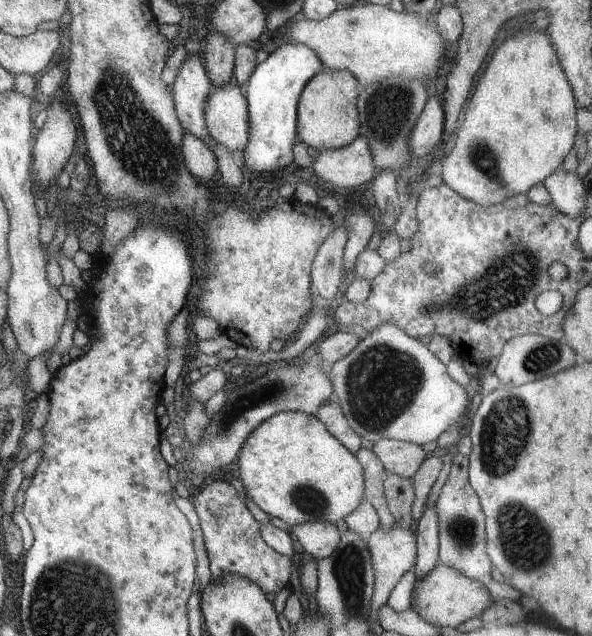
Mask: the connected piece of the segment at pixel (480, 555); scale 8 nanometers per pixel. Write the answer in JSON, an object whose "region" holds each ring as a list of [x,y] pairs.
{"region":[[[455,452],[449,473],[441,487],[435,503],[438,532],[438,564],[445,564],[458,570],[471,580],[479,582],[496,599],[515,599],[517,590],[505,583],[498,583],[491,578],[492,564],[485,548],[484,514],[479,497],[469,486],[468,456]]]}

